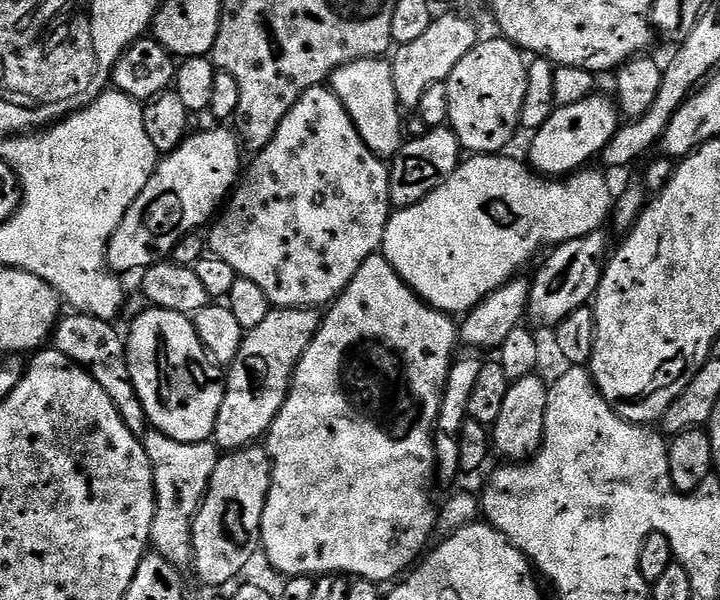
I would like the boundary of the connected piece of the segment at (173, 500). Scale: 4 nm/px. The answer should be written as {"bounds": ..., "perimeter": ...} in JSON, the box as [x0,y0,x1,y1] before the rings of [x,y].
{"bounds":[142,430,221,565],"perimeter":[[[155,430],[149,431],[143,437],[142,443],[152,463],[156,493],[151,547],[171,564],[187,565],[192,558],[192,519],[204,500],[208,483],[214,474],[214,466],[220,461],[221,453],[215,443],[207,440],[187,444]]]}

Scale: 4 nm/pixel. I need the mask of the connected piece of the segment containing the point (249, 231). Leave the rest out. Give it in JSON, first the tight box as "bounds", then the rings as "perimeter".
{"bounds":[206,86,393,309],"perimeter":[[[328,86],[311,88],[300,95],[298,102],[290,110],[290,114],[286,114],[286,118],[282,118],[282,126],[278,126],[274,138],[261,152],[255,153],[253,160],[256,161],[249,168],[247,165],[242,179],[229,195],[218,219],[211,225],[212,233],[207,233],[206,244],[211,255],[222,258],[222,262],[234,266],[237,276],[250,278],[250,282],[255,282],[265,292],[266,298],[273,308],[319,309],[320,304],[331,305],[340,293],[348,289],[348,283],[352,281],[354,274],[358,274],[362,262],[366,262],[366,258],[377,255],[381,251],[388,217],[393,211],[390,182],[388,181],[389,165],[381,157],[375,156],[366,146],[366,142],[362,142],[350,114],[346,114],[346,106],[342,106],[342,102]]]}

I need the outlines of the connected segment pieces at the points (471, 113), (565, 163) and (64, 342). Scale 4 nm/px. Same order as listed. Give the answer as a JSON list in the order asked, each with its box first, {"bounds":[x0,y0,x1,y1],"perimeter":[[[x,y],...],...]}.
[{"bounds":[447,38,528,154],"perimeter":[[[503,38],[481,39],[479,44],[454,66],[447,78],[447,127],[468,154],[500,154],[520,128],[522,98],[526,98],[528,64],[525,53]]]},{"bounds":[526,95,618,178],"perimeter":[[[600,95],[587,96],[582,102],[574,102],[574,106],[557,108],[543,126],[531,133],[532,145],[526,160],[535,171],[549,178],[563,178],[583,169],[591,156],[599,157],[603,153],[616,133],[618,109],[609,97],[607,100]]]},{"bounds":[50,314,149,434],"perimeter":[[[83,314],[68,315],[57,323],[56,330],[50,337],[55,351],[66,354],[66,358],[70,358],[73,364],[82,366],[84,371],[90,373],[94,382],[98,382],[98,386],[102,386],[102,390],[110,394],[110,402],[114,402],[122,422],[126,422],[128,429],[137,434],[143,433],[149,427],[149,422],[130,378],[128,345],[122,332],[115,328],[117,325],[111,320]]]}]

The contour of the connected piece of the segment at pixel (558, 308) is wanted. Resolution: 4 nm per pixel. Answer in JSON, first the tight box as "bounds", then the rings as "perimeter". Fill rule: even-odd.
{"bounds":[528,230,610,326],"perimeter":[[[604,230],[591,232],[582,238],[555,245],[543,257],[544,265],[537,270],[536,277],[530,280],[532,289],[528,295],[528,316],[531,319],[536,319],[540,324],[555,326],[595,297],[610,252],[606,233]]]}

